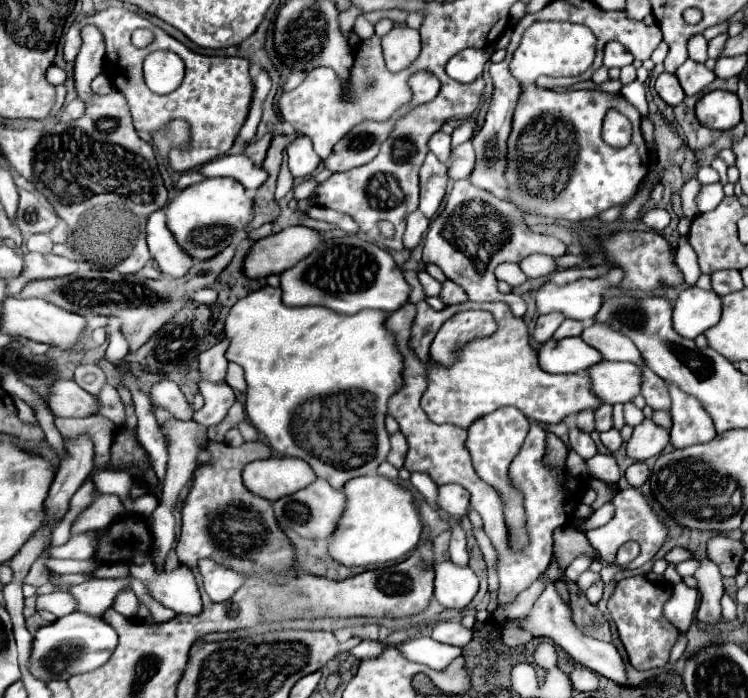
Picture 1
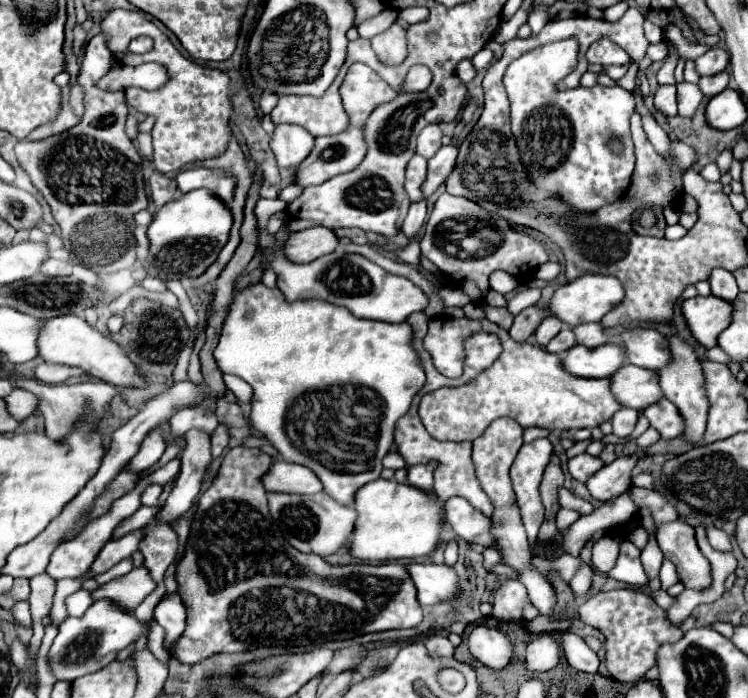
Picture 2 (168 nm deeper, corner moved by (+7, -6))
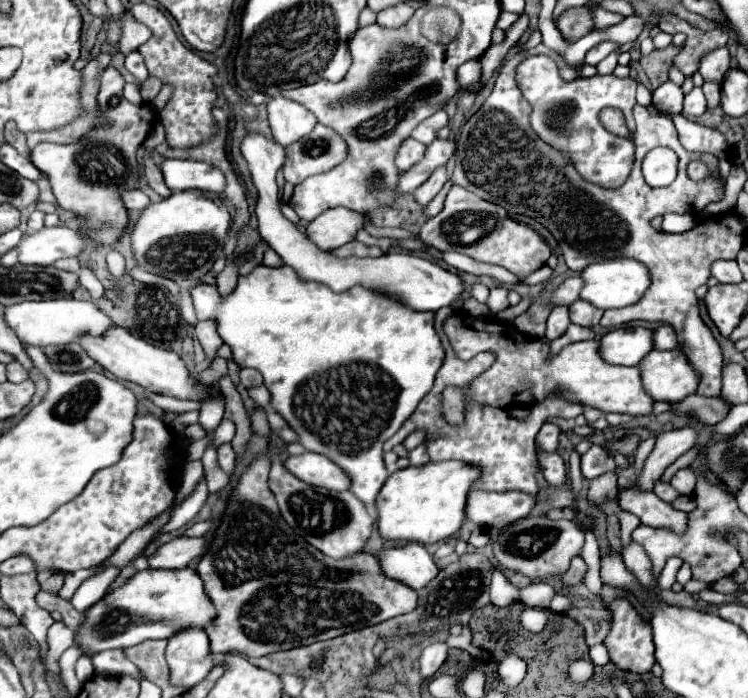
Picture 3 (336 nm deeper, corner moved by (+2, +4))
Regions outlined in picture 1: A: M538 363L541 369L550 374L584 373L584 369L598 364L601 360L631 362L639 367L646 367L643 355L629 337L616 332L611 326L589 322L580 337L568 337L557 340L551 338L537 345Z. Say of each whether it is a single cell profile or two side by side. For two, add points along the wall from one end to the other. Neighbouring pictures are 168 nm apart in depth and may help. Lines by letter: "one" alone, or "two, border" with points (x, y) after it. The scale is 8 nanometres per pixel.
A: two, border (580, 338), (591, 345), (604, 358)

